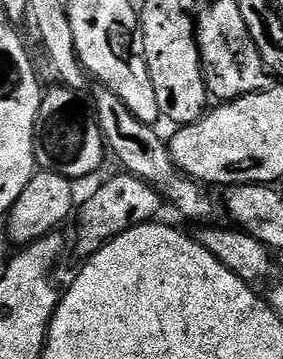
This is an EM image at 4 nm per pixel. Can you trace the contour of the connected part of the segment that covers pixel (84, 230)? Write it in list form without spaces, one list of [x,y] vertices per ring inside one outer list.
[[[119,173],[113,179],[108,179],[88,200],[84,208],[75,216],[76,219],[76,247],[84,257],[101,251],[114,237],[137,227],[139,223],[155,220],[160,211],[162,196],[155,187],[142,182],[138,177],[127,173]]]

